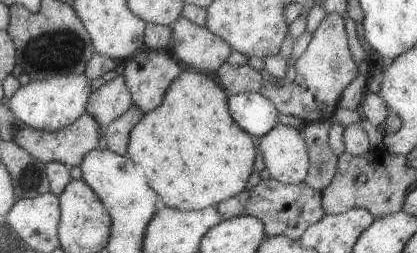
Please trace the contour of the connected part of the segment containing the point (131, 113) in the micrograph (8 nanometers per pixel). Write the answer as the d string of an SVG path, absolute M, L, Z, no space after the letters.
M131 105L121 116L106 124L101 131L105 134L107 149L125 155L128 145L129 131L142 119L143 113L135 105Z

